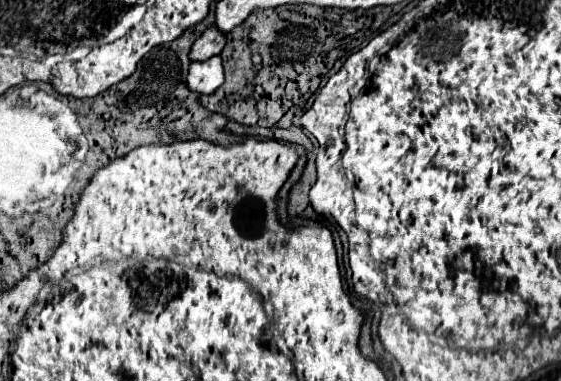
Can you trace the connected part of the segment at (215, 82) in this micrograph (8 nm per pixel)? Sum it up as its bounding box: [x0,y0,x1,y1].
[185,57,225,93]

